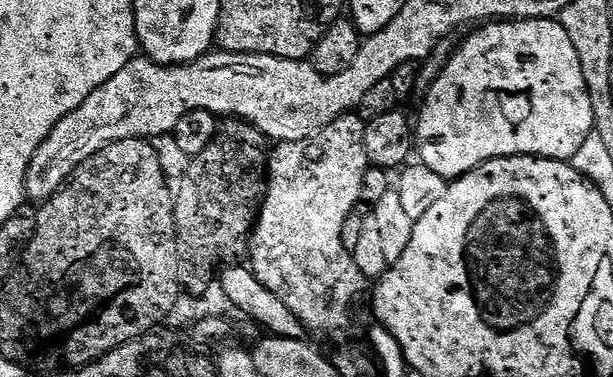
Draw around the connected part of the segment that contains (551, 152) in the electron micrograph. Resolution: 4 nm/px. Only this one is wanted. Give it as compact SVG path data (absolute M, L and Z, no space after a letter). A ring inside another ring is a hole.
M524 18L521 20L494 20L483 25L475 34L470 34L462 42L459 50L455 49L445 62L441 63L438 75L429 83L430 91L422 102L422 111L416 120L416 154L420 156L421 165L432 168L436 176L453 180L463 178L477 166L497 158L514 158L518 154L531 154L533 158L556 158L574 160L586 141L591 141L594 129L592 100L588 100L588 88L584 88L584 72L580 69L580 56L576 56L576 47L568 32L564 32L561 21L554 18Z

